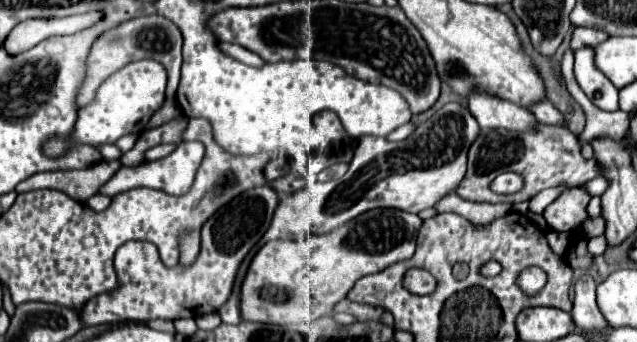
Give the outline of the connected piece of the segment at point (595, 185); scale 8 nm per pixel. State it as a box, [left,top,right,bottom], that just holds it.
[583,176,607,196]

